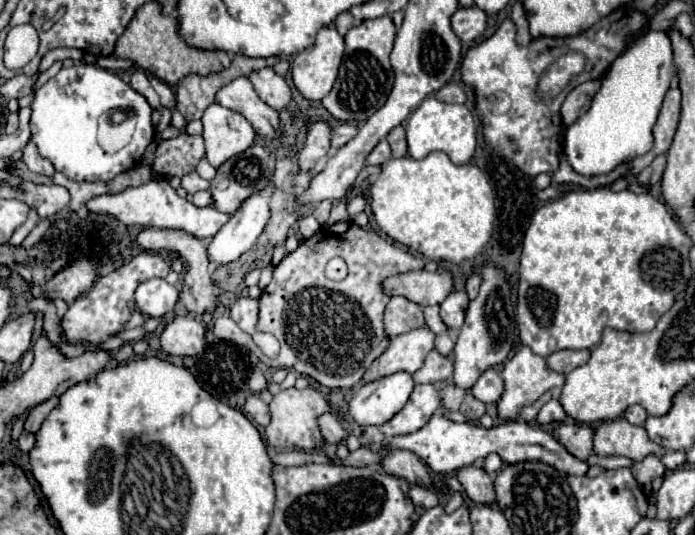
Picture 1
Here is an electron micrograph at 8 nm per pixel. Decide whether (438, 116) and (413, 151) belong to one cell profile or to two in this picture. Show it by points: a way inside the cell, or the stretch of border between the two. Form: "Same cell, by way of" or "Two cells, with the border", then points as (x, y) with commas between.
Same cell, by way of (425, 125)

